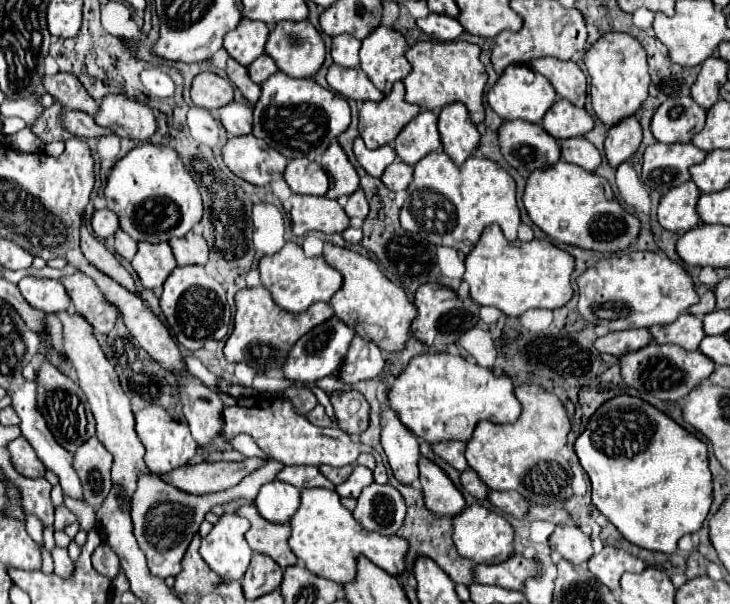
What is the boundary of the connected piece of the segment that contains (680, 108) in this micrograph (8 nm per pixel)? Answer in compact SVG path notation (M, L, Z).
M689 96L665 100L651 118L651 134L657 142L689 142L705 124L705 110Z

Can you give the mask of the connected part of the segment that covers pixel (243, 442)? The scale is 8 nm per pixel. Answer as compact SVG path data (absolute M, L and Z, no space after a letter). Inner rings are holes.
M239 436L239 438L233 438L231 440L231 446L235 448L235 450L239 450L241 454L245 454L245 456L255 456L255 458L263 458L263 460L269 460L269 456L251 440L251 436Z

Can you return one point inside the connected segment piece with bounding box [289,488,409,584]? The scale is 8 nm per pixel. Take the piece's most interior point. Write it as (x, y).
(325, 537)

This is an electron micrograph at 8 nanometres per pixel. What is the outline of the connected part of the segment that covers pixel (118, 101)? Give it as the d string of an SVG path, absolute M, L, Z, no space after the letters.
M107 94L99 104L95 122L113 134L131 140L149 140L157 128L149 106L129 100L123 94Z

